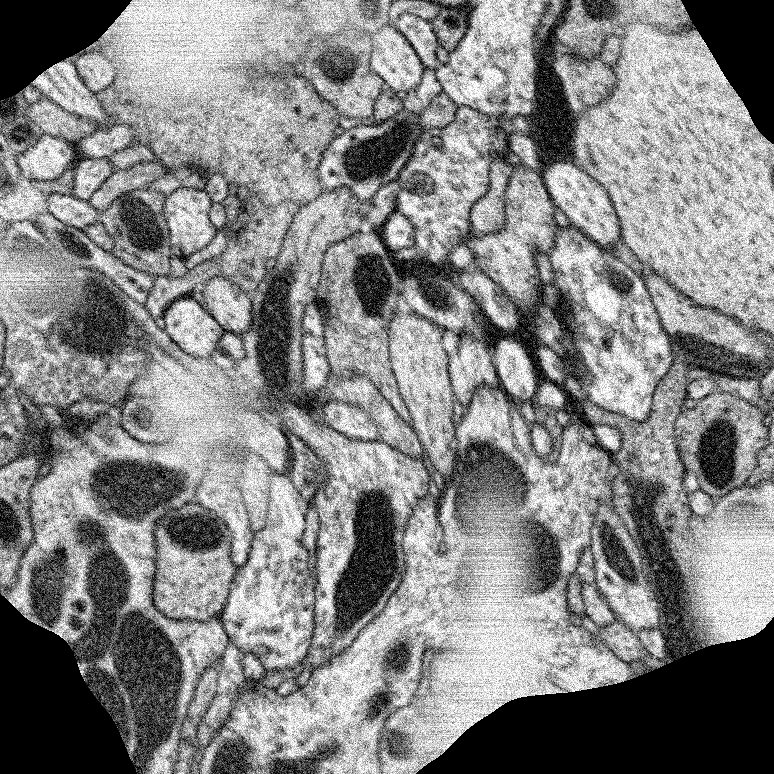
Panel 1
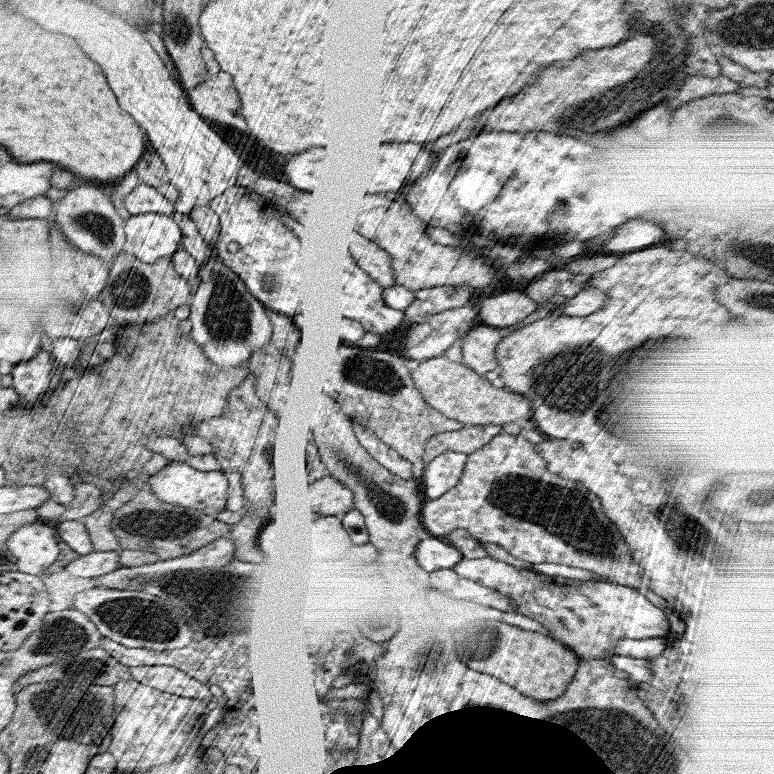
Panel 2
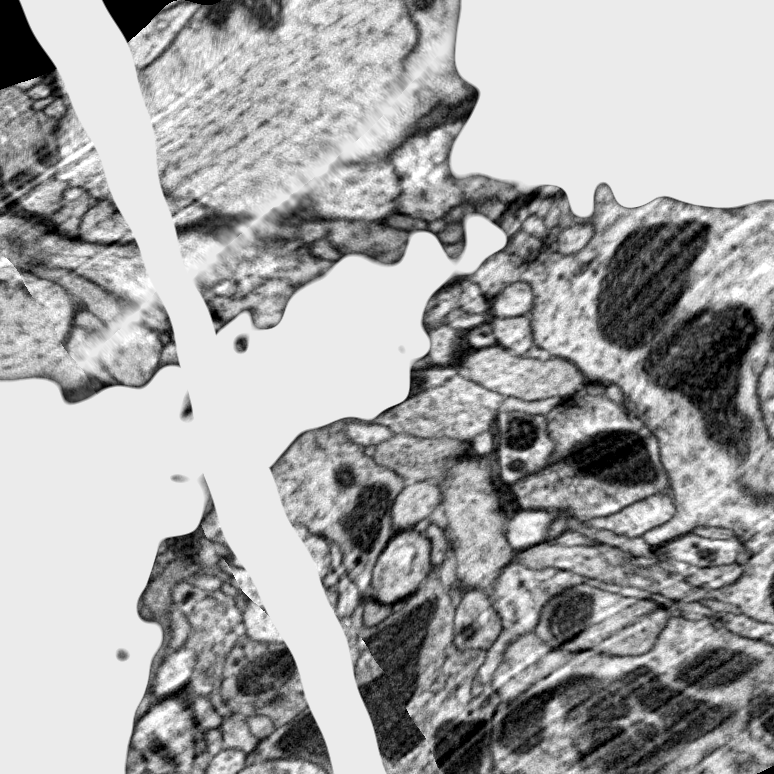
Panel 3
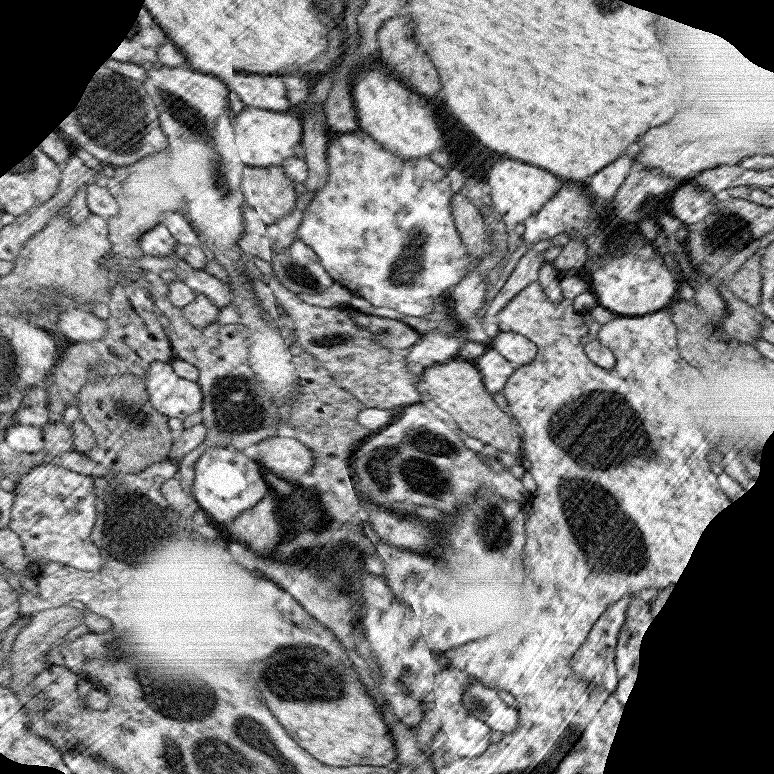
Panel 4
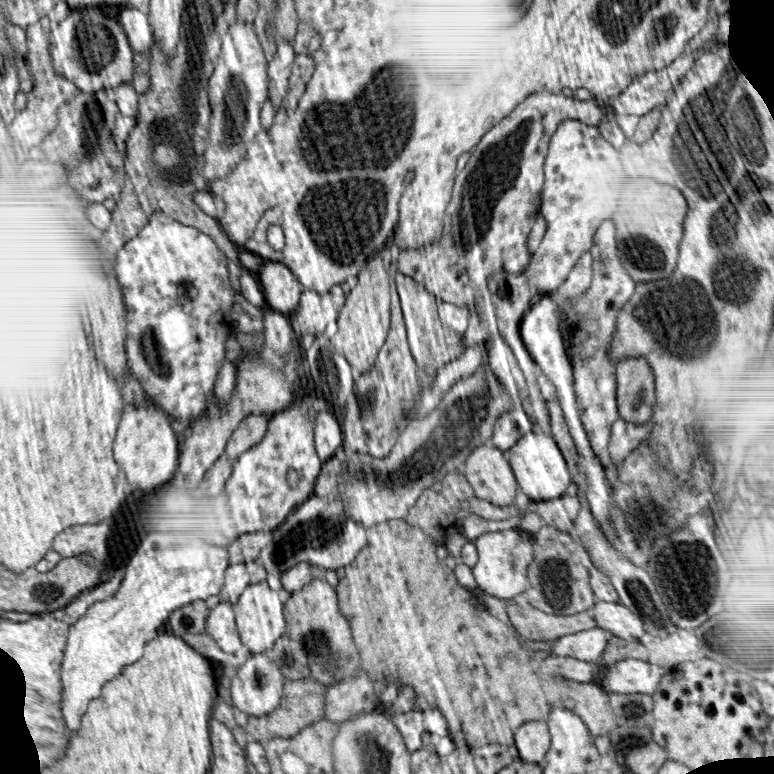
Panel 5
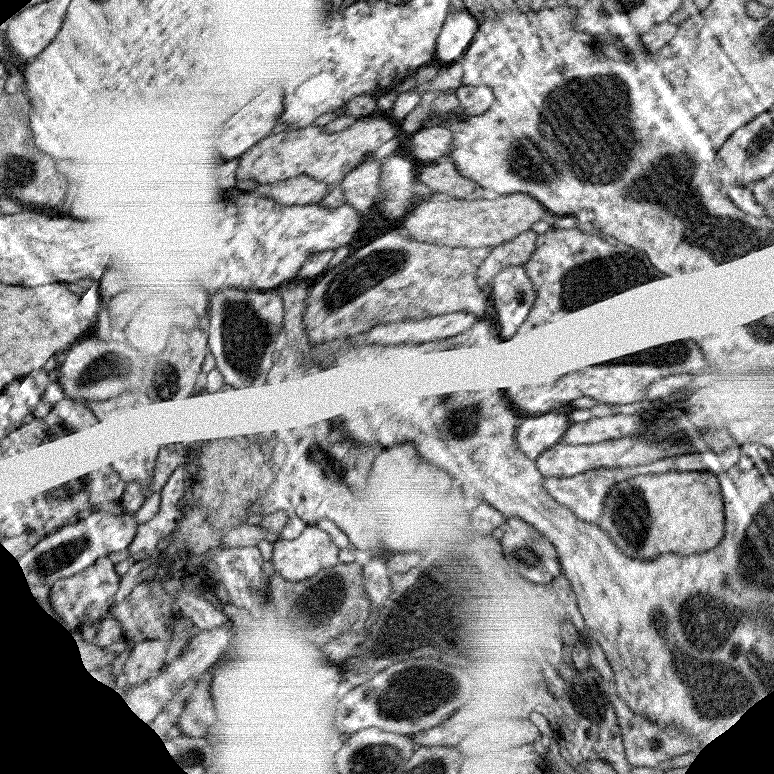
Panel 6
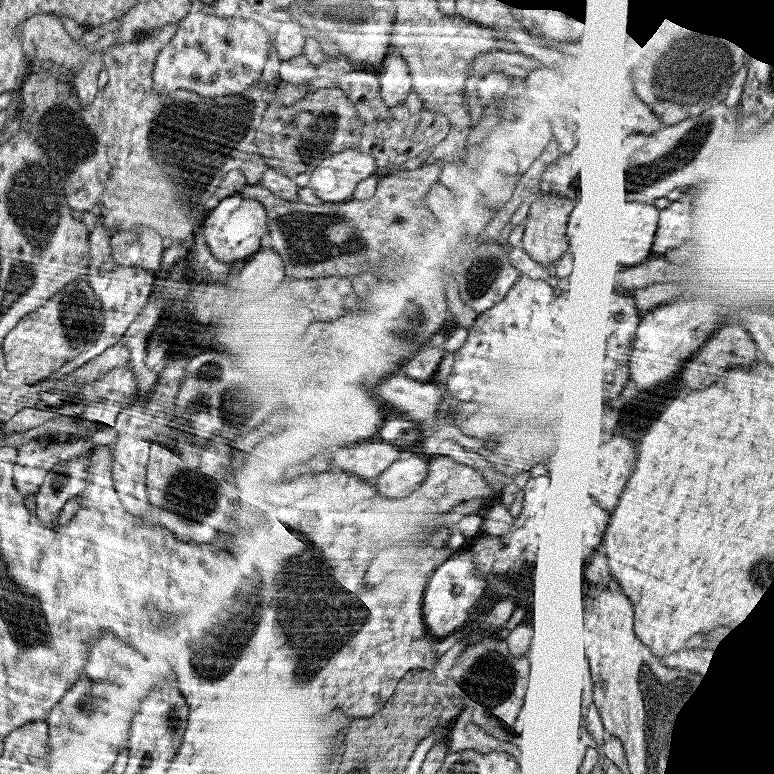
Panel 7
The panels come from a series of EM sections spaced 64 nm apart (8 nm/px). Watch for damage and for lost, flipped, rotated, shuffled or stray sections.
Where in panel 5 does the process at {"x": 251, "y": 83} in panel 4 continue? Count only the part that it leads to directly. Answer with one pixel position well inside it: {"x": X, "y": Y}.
{"x": 221, "y": 627}

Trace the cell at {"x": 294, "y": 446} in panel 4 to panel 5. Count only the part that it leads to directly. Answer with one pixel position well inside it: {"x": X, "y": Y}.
{"x": 490, "y": 475}

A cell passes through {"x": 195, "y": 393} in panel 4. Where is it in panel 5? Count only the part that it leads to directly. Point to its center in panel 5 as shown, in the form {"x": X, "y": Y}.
{"x": 495, "y": 575}

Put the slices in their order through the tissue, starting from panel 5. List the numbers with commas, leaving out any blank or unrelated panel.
5, 1, 2, 6, 3, 7, 4

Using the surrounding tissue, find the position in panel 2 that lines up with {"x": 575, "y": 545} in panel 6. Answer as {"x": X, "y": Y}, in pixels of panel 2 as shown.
{"x": 417, "y": 635}

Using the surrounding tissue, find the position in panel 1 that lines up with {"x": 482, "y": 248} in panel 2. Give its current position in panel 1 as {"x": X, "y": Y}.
{"x": 555, "y": 317}

